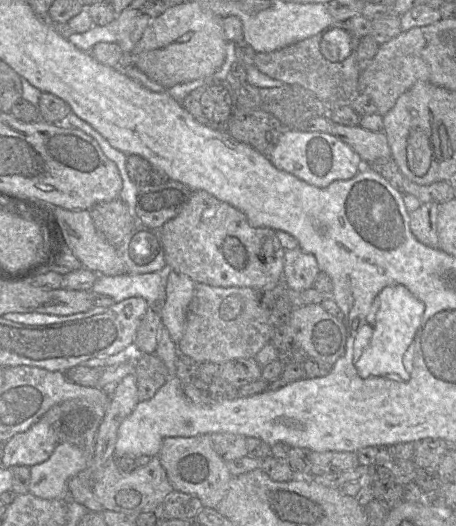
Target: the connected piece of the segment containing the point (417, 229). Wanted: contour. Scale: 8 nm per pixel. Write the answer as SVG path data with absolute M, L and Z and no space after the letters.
M422 203L410 215L410 229L414 236L422 244L439 249L439 237L437 233L438 203Z

